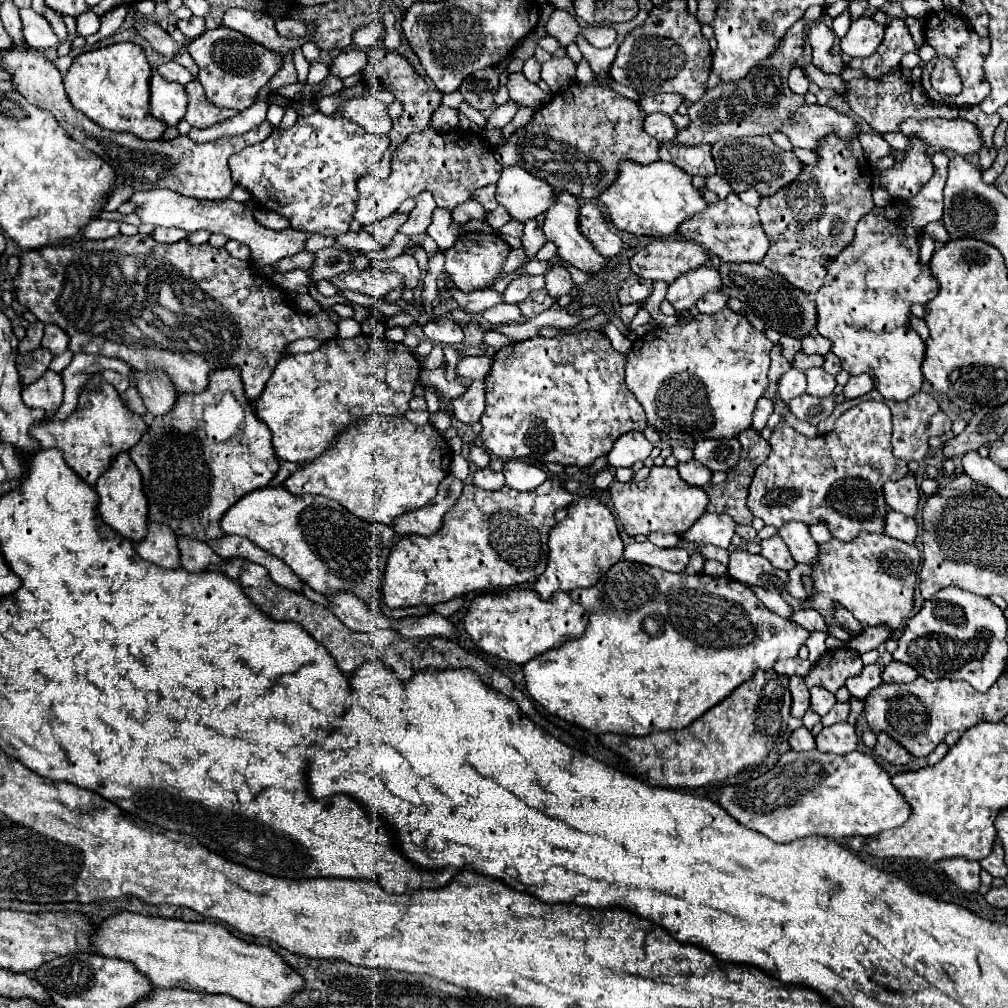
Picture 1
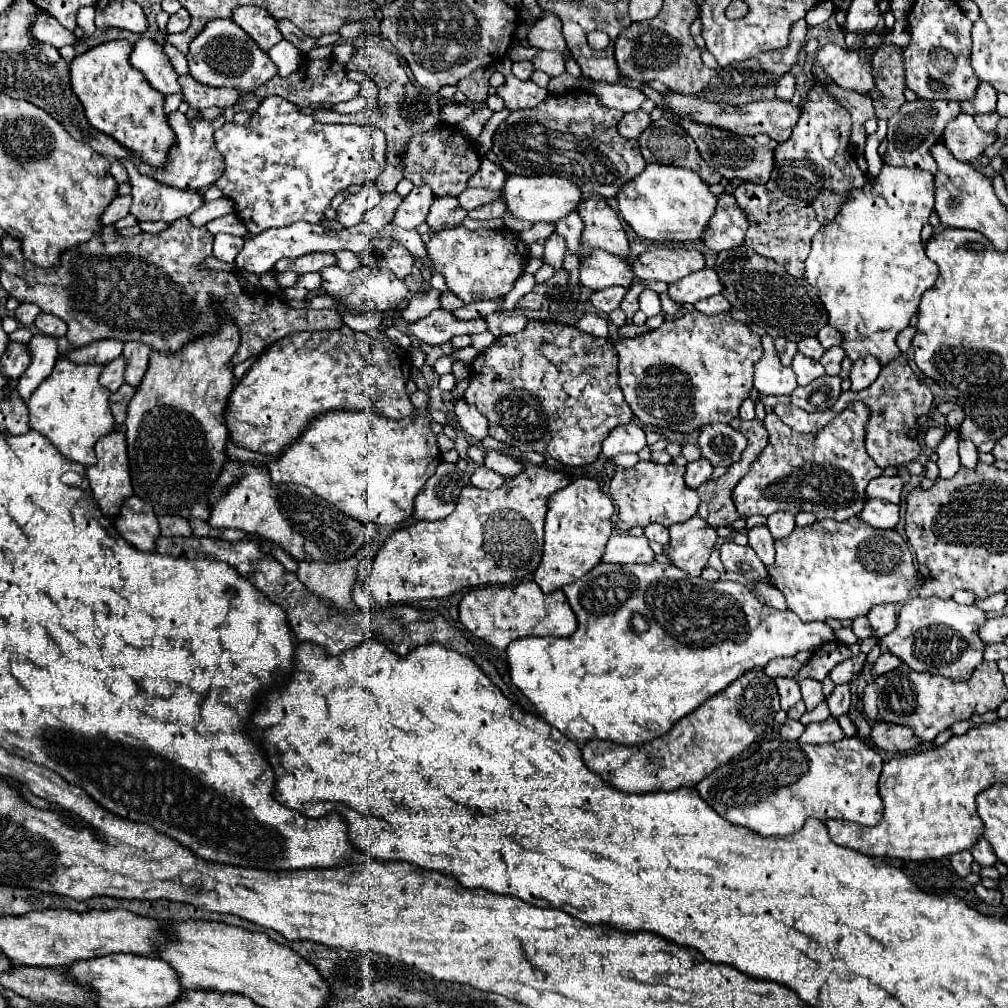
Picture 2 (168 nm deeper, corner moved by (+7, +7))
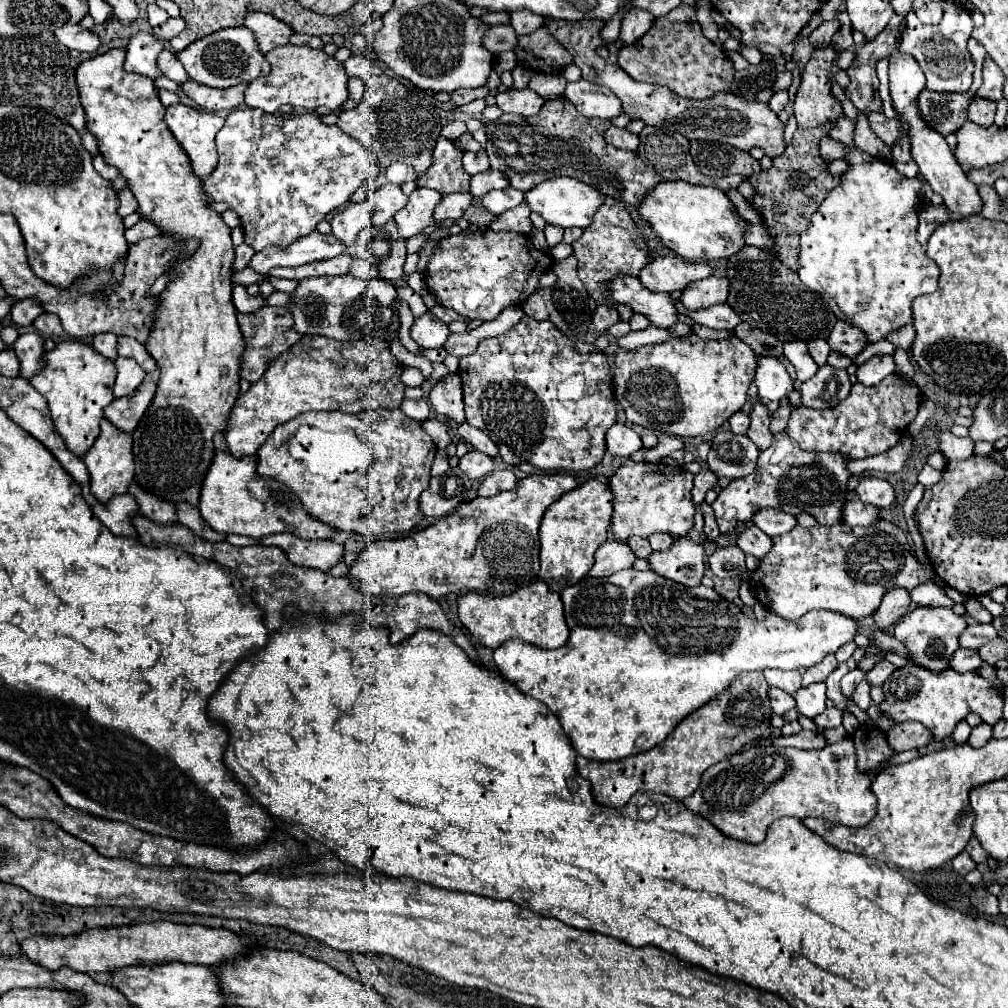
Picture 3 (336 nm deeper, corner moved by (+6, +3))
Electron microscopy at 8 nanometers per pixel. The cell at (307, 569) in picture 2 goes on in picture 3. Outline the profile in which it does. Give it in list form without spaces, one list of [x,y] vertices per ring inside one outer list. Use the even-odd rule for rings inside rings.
[[[290,533],[268,535],[260,539],[262,545],[276,545],[284,549],[288,559],[298,567],[308,569],[332,569],[344,559],[344,547],[334,541],[304,541]]]

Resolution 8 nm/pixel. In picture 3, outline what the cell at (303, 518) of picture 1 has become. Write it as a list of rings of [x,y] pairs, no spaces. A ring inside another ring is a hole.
[[[216,451],[212,469],[204,479],[204,493],[200,495],[202,519],[220,533],[236,533],[248,537],[266,537],[272,533],[292,533],[300,539],[334,539],[340,531],[316,517],[312,517],[298,495],[284,483],[256,473],[256,457],[236,459],[230,453]]]

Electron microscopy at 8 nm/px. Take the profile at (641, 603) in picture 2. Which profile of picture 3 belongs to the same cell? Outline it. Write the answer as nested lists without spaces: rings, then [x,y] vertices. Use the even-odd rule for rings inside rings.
[[[626,569],[620,573],[614,573],[610,577],[584,577],[584,581],[568,587],[562,591],[562,603],[564,603],[564,613],[566,613],[566,623],[570,627],[570,639],[564,647],[558,649],[542,649],[518,639],[508,641],[506,645],[500,645],[494,651],[494,661],[498,665],[498,669],[504,671],[504,677],[518,687],[520,693],[534,697],[538,701],[542,701],[552,713],[556,711],[556,717],[564,729],[564,733],[568,735],[568,739],[572,741],[574,749],[578,755],[586,757],[586,759],[598,759],[598,761],[618,761],[642,751],[652,749],[654,745],[658,745],[660,741],[664,741],[672,729],[684,719],[688,717],[692,711],[696,711],[698,707],[702,707],[704,703],[708,703],[710,699],[714,699],[718,693],[722,693],[740,673],[744,671],[764,671],[764,669],[800,669],[800,667],[812,667],[814,663],[818,663],[824,655],[828,653],[836,653],[844,643],[852,641],[856,635],[856,623],[848,621],[848,617],[840,617],[840,613],[832,613],[832,611],[810,611],[806,613],[798,623],[786,621],[784,617],[776,615],[776,613],[768,613],[762,621],[758,621],[756,617],[744,615],[742,609],[738,609],[734,603],[726,601],[724,597],[720,597],[712,587],[686,587],[680,585],[676,581],[670,581],[662,575],[658,575],[656,571],[636,571],[636,569]]]

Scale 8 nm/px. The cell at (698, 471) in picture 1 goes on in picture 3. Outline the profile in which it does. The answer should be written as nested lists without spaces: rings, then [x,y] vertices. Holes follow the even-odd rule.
[[[702,465],[700,473],[694,477],[694,489],[692,489],[692,501],[696,505],[700,505],[704,501],[704,495],[708,489],[714,489],[716,487],[716,481],[718,477],[712,473],[712,469],[708,469],[706,465]]]

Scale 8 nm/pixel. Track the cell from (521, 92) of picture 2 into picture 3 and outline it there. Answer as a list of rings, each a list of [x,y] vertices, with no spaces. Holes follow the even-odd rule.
[[[506,89],[502,93],[496,93],[496,103],[504,113],[530,117],[540,111],[544,99],[532,89]]]

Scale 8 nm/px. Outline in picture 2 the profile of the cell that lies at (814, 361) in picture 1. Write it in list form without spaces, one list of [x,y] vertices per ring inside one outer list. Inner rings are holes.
[[[805,337],[803,341],[799,341],[799,351],[811,359],[821,359],[821,355],[825,353],[817,337]]]

